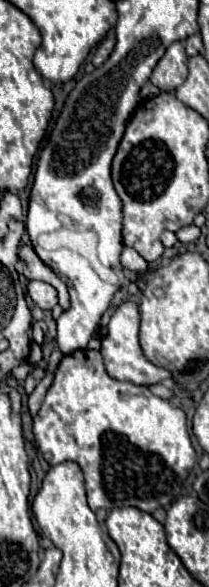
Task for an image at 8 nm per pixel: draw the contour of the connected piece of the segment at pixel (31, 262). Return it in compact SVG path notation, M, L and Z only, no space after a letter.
M25 244L25 246L19 248L19 258L25 264L23 276L27 280L41 280L41 282L49 282L51 286L55 286L57 292L59 292L59 306L63 310L67 310L69 308L69 290L67 290L65 282L53 270L49 270L49 266L45 266L41 262L41 258L37 256L37 252L33 250L31 244Z

